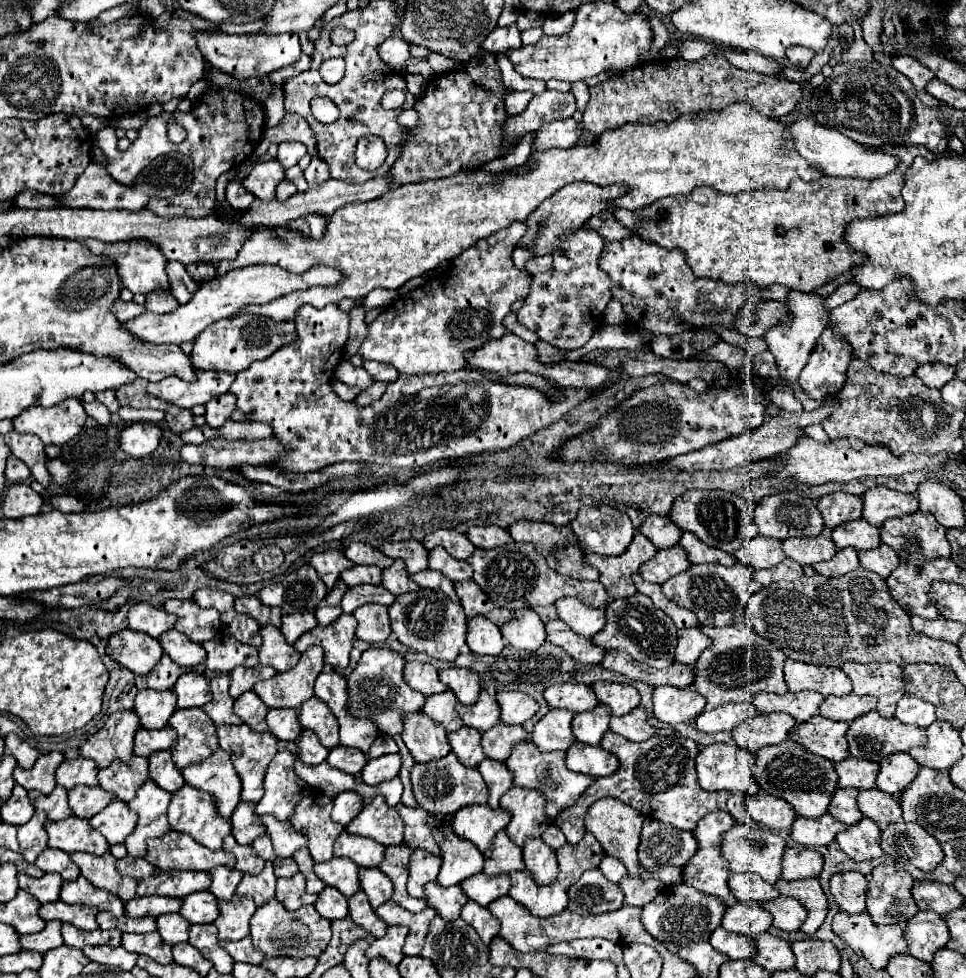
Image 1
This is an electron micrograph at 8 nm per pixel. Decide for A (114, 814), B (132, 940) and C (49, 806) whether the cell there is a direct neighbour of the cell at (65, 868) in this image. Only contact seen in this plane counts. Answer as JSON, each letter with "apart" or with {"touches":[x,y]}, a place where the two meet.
{"A":"apart","B":"apart","C":"apart"}

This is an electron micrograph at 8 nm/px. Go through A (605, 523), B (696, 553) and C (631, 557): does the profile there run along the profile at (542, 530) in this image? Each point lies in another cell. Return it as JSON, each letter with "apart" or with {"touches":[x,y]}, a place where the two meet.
{"A":{"touches":[577,539]},"B":"apart","C":{"touches":[592,566]}}

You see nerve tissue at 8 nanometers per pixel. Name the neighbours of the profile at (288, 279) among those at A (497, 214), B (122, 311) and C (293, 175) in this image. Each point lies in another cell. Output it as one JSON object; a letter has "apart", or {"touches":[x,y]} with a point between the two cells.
{"A":{"touches":[287,271]},"B":{"touches":[134,317]},"C":"apart"}

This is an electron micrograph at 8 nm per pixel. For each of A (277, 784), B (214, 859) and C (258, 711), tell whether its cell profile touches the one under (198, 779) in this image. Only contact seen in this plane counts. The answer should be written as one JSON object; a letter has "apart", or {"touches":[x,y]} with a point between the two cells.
{"A":"apart","B":"apart","C":"apart"}

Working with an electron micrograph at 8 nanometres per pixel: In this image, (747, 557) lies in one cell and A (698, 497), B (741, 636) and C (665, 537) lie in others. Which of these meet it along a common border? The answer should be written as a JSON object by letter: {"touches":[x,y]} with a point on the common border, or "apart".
{"A":{"touches":[744,543]},"B":"apart","C":"apart"}

